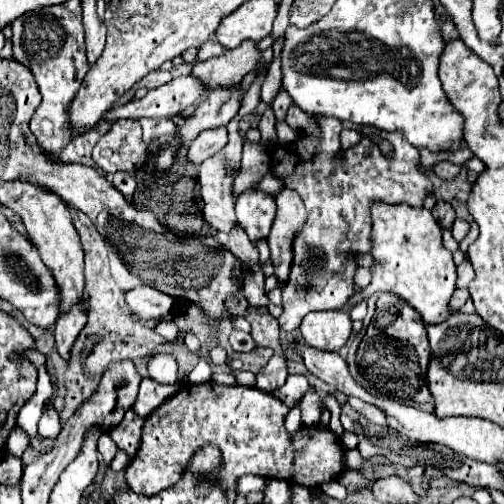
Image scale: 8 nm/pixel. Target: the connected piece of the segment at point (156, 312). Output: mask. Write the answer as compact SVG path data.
M140 285L126 293L126 303L130 311L140 319L158 319L172 309L174 299L148 285Z

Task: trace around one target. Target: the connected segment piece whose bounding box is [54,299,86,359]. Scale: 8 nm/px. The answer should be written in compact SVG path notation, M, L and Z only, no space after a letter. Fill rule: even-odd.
M86 299L80 301L80 305L72 305L68 313L58 315L54 323L54 339L56 349L64 359L68 359L68 351L84 325L86 325Z

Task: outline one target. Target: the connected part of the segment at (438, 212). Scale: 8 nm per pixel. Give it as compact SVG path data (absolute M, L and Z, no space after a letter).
M444 201L436 203L436 207L432 209L432 215L434 215L436 223L438 223L442 229L450 229L452 223L454 223L454 219L456 219L456 213L454 213L452 205L450 205L450 203L444 203Z

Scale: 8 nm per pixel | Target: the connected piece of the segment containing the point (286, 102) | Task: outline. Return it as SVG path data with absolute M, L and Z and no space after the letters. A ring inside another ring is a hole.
M280 89L278 95L274 97L274 101L270 103L270 107L272 107L276 119L284 119L284 117L286 117L286 111L288 111L290 103L292 103L292 99L288 97L288 93L284 93L284 89Z

